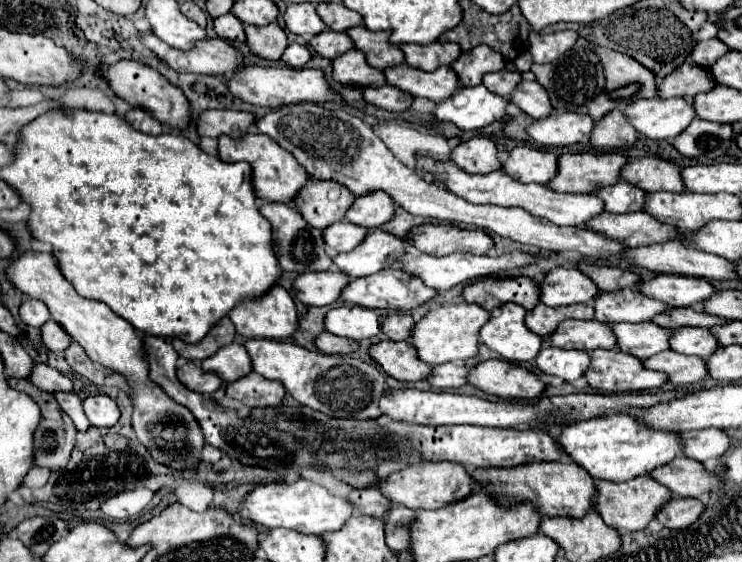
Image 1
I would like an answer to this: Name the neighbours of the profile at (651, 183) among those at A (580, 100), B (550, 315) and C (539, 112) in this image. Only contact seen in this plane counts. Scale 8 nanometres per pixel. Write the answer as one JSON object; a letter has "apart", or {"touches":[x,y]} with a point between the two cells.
{"A":"apart","B":"apart","C":"apart"}

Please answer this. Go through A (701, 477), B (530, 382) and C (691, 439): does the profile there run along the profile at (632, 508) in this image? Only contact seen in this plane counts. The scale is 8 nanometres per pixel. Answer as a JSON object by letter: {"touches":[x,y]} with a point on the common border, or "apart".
{"A":{"touches":[661,483]},"B":"apart","C":"apart"}

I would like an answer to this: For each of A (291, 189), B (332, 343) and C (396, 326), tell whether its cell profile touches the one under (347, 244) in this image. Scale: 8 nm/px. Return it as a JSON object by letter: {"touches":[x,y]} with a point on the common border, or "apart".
{"A":"apart","B":"apart","C":"apart"}

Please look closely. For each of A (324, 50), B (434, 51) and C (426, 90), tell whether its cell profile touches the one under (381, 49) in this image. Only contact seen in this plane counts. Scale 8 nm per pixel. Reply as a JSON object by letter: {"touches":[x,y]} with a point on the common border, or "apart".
{"A":{"touches":[351,38]},"B":{"touches":[402,52]},"C":{"touches":[394,66]}}

